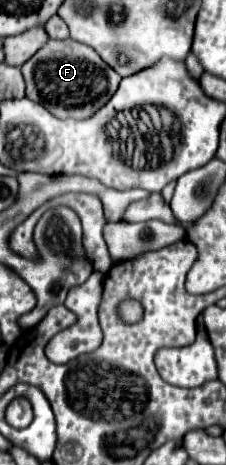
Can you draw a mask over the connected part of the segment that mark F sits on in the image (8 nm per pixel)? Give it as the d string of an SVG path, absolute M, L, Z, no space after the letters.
M71 38L49 40L21 66L21 72L27 82L27 96L37 98L59 118L87 118L115 94L121 82L121 76L93 48Z

